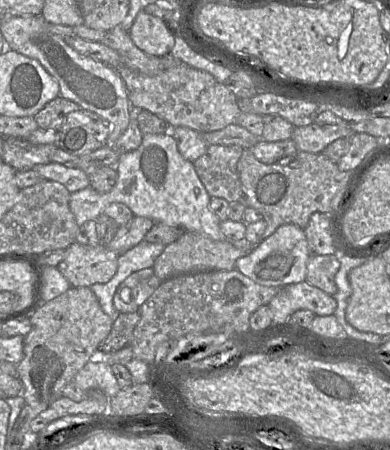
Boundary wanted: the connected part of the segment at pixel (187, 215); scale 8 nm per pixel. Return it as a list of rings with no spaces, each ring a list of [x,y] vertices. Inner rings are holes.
[[[170,133],[145,134],[141,145],[130,152],[120,154],[116,164],[117,182],[106,193],[99,193],[90,186],[70,194],[69,208],[78,226],[96,220],[113,202],[127,205],[134,216],[146,217],[154,223],[164,223],[198,232],[212,240],[226,240],[220,231],[220,220],[209,207],[211,196],[199,179],[194,163],[179,152]]]

